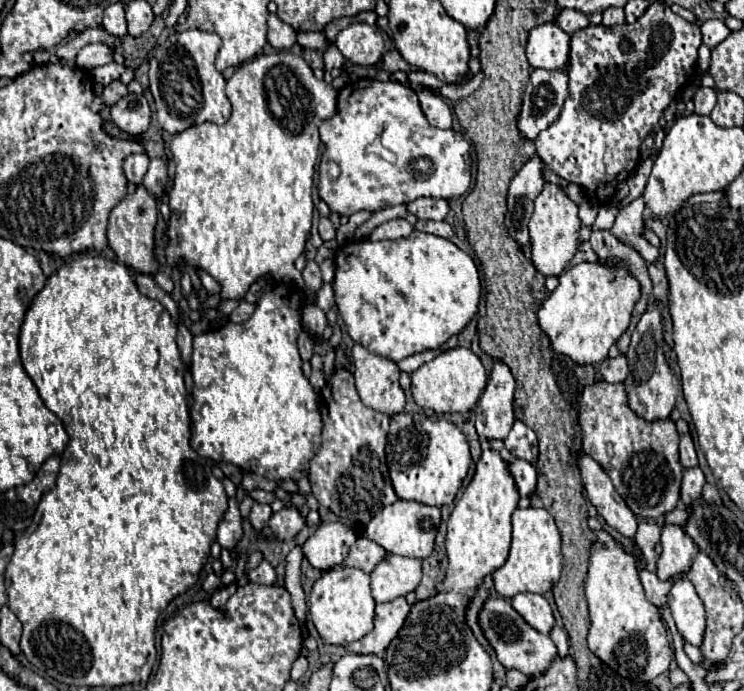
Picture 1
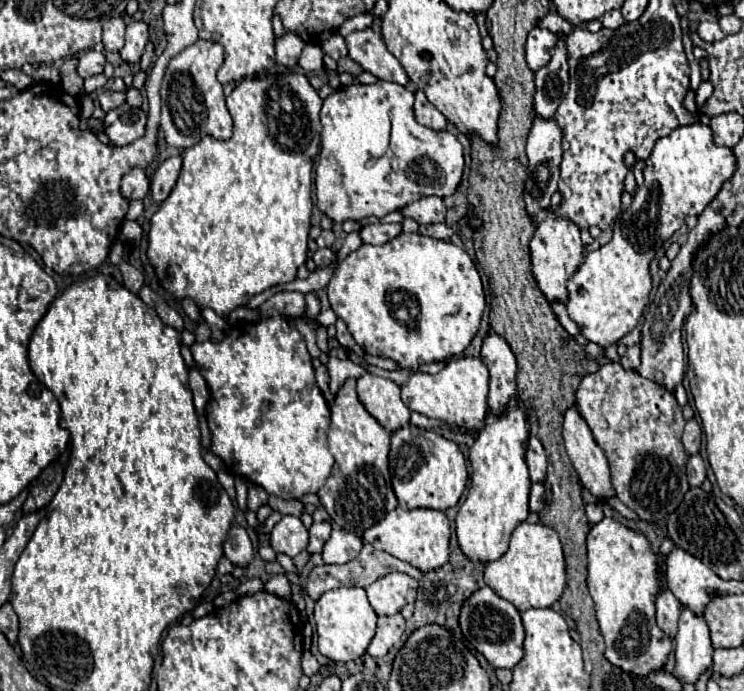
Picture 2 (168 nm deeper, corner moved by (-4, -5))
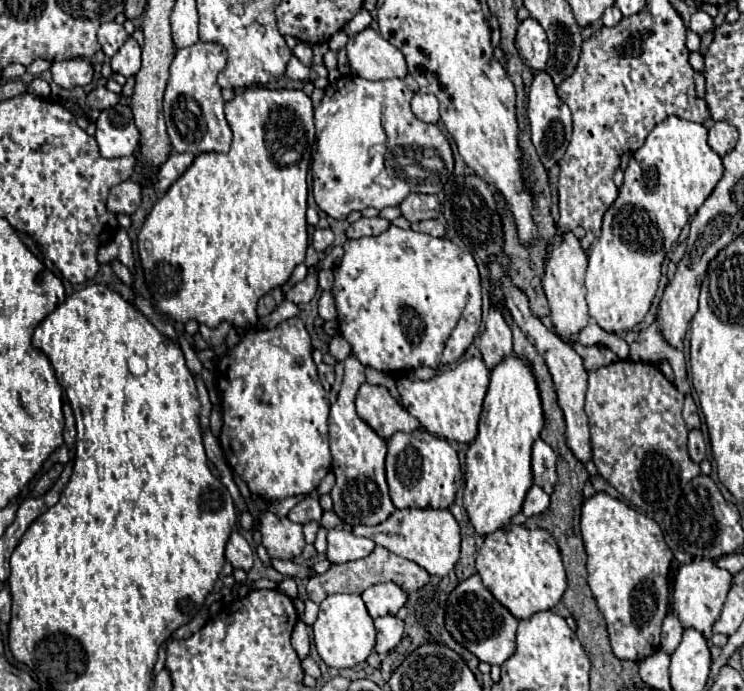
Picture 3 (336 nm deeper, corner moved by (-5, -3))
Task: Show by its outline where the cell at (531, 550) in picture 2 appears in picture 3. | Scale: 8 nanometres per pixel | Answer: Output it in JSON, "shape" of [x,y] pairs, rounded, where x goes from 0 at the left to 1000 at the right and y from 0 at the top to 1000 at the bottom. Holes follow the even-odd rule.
{"shape":[[[684,758],[652,776],[641,799],[641,828],[649,848],[695,894],[706,897],[727,883],[749,877],[759,857],[759,825],[746,779],[735,767],[711,767]]]}

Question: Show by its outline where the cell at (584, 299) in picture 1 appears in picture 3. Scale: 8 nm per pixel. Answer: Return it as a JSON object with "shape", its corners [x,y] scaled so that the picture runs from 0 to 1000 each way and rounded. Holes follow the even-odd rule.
{"shape":[[[899,168],[894,177],[883,179],[870,197],[867,208],[851,220],[851,229],[845,232],[845,240],[840,246],[837,269],[832,272],[832,284],[810,313],[808,342],[792,362],[792,388],[786,397],[792,457],[813,480],[845,478],[867,460],[870,449],[878,440],[888,402],[888,382],[897,365],[910,350],[915,330],[926,321],[929,313],[934,313],[934,304],[958,278],[969,255],[972,237],[969,229],[950,208],[950,185],[945,179],[923,177],[910,168]]]}

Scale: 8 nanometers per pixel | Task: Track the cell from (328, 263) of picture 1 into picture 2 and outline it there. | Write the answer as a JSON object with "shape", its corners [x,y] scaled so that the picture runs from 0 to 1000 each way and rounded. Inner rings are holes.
{"shape":[[[384,104],[384,107],[360,107],[360,110],[336,110],[328,113],[315,133],[304,142],[304,153],[315,171],[315,194],[309,203],[290,203],[285,197],[274,197],[266,208],[261,208],[258,214],[245,217],[245,246],[242,246],[242,258],[231,275],[231,281],[223,287],[223,292],[218,292],[218,298],[212,301],[212,307],[204,313],[202,318],[202,336],[199,336],[199,373],[202,382],[210,388],[212,405],[215,411],[231,423],[237,431],[258,431],[269,446],[280,443],[285,446],[290,454],[304,457],[309,454],[315,446],[328,443],[341,425],[355,423],[358,417],[366,417],[371,411],[382,411],[382,408],[392,408],[398,405],[398,391],[401,385],[406,385],[413,375],[414,365],[414,333],[417,333],[417,313],[419,313],[419,243],[422,243],[422,232],[427,226],[427,214],[430,214],[430,156],[433,156],[433,142],[427,139],[427,133],[417,124],[414,113],[409,107],[398,107],[398,104]]]}

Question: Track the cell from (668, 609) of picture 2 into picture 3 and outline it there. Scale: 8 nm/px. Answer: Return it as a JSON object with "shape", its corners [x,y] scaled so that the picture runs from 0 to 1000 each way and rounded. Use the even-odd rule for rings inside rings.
{"shape":[[[899,886],[894,891],[891,909],[888,909],[888,941],[897,946],[905,946],[915,929],[915,918],[918,918],[918,909],[915,909],[910,891],[905,886]]]}

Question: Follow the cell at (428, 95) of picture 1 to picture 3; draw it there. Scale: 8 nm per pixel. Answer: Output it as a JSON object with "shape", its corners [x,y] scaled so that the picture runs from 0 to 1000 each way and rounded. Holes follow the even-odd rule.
{"shape":[[[558,133],[555,145],[552,145],[552,159],[563,174],[569,174],[574,179],[590,177],[590,148],[582,136]]]}

